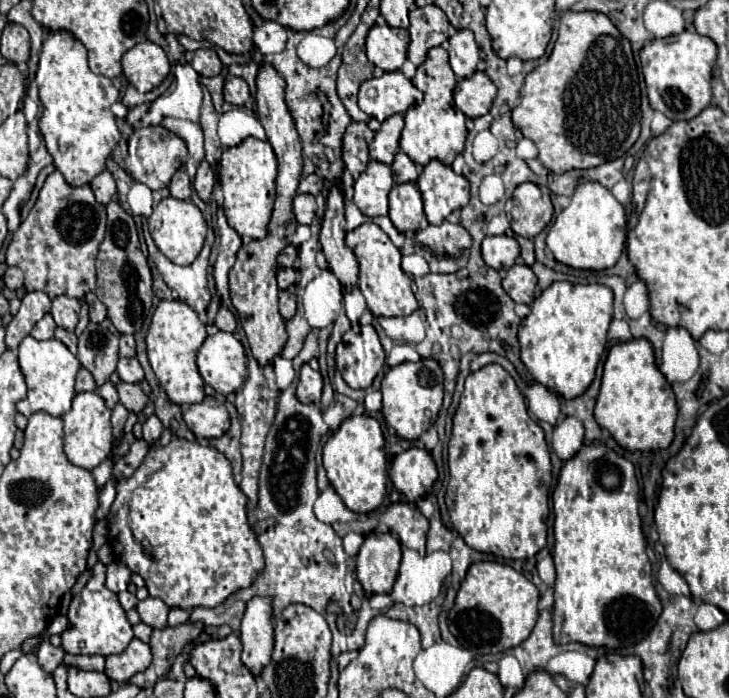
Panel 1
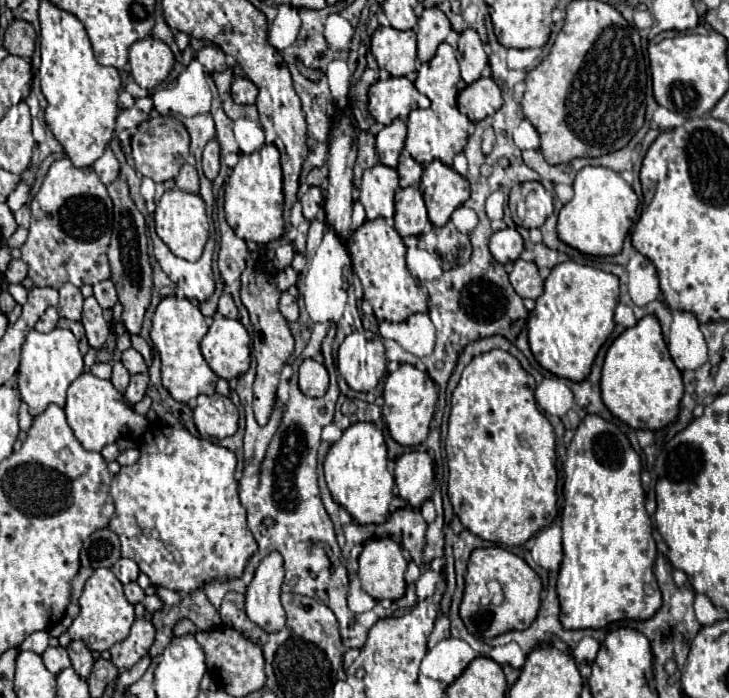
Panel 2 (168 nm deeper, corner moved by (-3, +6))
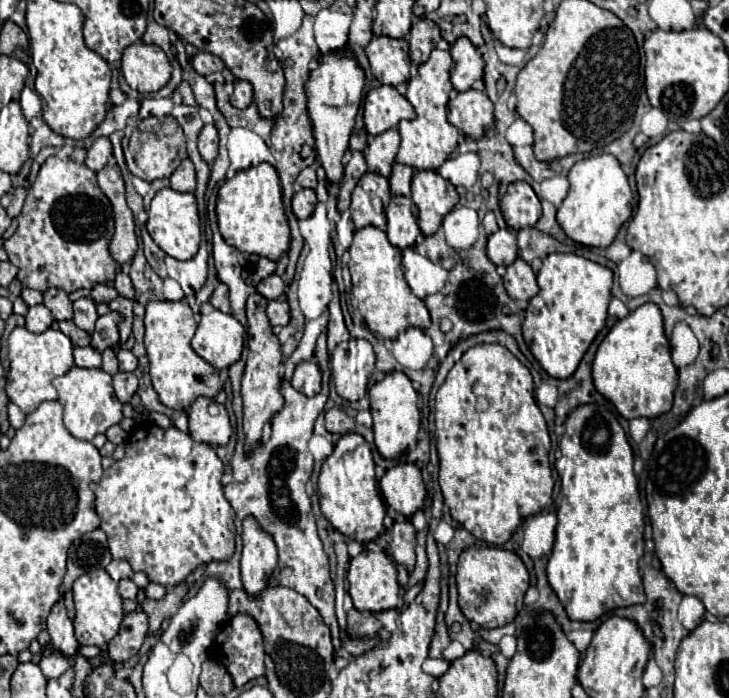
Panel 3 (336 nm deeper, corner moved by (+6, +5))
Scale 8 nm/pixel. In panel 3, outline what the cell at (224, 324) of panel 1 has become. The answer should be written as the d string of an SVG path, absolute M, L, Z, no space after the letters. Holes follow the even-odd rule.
M219 283L211 295L211 305L223 313L229 313L229 289Z

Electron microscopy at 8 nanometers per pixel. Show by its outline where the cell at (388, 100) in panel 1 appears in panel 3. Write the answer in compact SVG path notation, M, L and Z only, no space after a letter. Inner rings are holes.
M381 85L367 93L363 117L367 133L379 135L391 127L397 127L401 119L413 119L415 109L393 85Z

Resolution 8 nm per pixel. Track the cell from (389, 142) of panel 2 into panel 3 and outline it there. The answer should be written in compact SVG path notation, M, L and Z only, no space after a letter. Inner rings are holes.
M387 129L385 133L373 137L369 141L367 149L363 151L369 171L379 173L383 177L389 177L391 165L395 161L397 151L399 151L399 143L401 143L401 137L399 137L397 129Z

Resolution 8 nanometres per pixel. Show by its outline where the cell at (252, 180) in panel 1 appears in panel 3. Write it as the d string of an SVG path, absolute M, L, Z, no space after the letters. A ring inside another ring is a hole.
M259 163L237 171L231 179L227 179L217 193L217 219L219 231L229 245L243 253L257 253L277 261L289 247L289 225L283 211L281 183L275 167Z

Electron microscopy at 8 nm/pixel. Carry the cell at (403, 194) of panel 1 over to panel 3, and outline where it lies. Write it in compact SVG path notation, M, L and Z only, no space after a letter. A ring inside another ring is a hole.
M393 197L387 207L387 237L391 245L405 249L415 245L421 229L417 225L413 201L409 197Z

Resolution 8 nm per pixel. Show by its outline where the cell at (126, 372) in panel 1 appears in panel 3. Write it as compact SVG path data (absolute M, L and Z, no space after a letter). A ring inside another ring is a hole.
M117 349L117 359L119 359L119 371L135 371L137 357L129 349Z

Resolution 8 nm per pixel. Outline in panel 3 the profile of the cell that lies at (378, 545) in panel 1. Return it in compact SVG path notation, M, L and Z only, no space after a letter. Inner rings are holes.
M363 549L357 557L351 559L349 571L347 571L347 581L349 581L349 595L353 599L355 609L363 611L383 611L383 609L395 609L399 603L399 583L397 583L397 565L395 561L385 553L373 553L369 549Z

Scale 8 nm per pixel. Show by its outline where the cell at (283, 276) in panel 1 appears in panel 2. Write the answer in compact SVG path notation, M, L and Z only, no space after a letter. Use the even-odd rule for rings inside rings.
M290 266L276 274L276 286L278 286L278 290L280 290L280 292L288 290L290 286L294 286L294 284L296 284L296 280L298 280L298 274L296 274Z

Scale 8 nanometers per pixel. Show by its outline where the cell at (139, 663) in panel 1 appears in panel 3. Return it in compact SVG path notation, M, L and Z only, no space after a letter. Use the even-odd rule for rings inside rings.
M133 611L125 615L119 633L109 641L107 653L113 663L125 663L141 649L147 637L147 615L143 611Z

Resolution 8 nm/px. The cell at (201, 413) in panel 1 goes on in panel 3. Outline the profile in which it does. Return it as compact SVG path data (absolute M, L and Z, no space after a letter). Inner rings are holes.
M197 397L197 401L191 405L189 411L189 435L201 443L225 445L231 437L229 415L225 407L219 403L213 411L211 407L215 407L213 399Z

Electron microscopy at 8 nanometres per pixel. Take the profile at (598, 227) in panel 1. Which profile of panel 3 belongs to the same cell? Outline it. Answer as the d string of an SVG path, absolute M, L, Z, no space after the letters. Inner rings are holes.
M593 155L577 161L569 171L569 193L557 209L557 223L565 235L587 247L609 247L621 225L633 215L633 193L613 155Z

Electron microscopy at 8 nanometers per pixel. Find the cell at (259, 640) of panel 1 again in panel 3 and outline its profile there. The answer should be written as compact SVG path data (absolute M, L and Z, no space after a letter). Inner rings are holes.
M253 517L243 521L243 557L241 557L241 581L243 591L261 599L267 581L277 567L277 547Z

